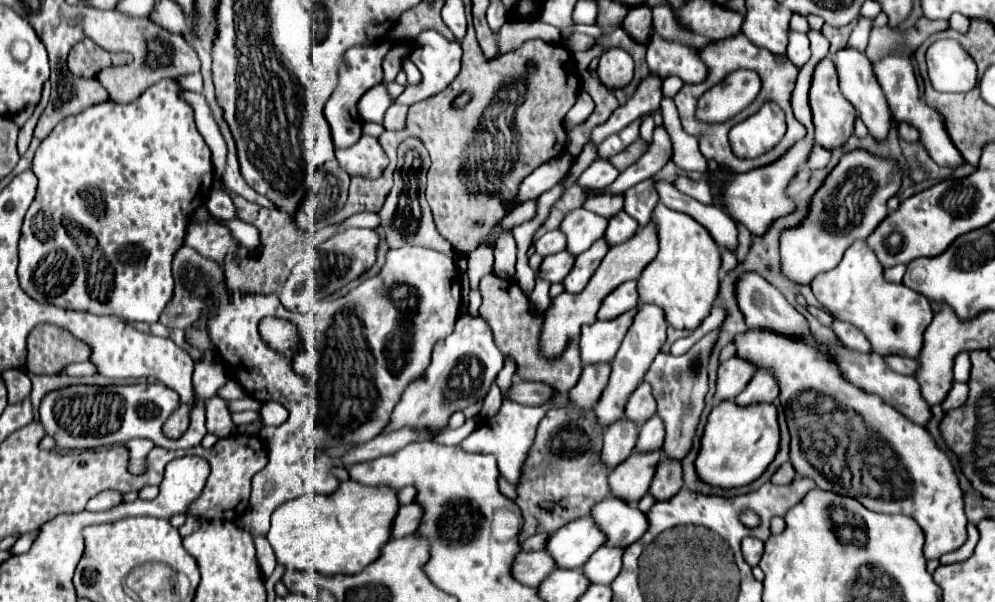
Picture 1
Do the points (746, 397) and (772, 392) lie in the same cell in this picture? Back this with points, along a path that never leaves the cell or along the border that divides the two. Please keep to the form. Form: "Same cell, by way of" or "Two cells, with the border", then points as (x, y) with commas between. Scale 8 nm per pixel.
Same cell, by way of (760, 391)

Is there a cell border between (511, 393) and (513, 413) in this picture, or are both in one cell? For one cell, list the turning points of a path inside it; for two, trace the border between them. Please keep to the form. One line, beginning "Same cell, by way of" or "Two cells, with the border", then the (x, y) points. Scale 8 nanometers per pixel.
Two cells, with the border (504, 399), (509, 399), (525, 406), (539, 406), (539, 404), (544, 404), (549, 400), (556, 392)

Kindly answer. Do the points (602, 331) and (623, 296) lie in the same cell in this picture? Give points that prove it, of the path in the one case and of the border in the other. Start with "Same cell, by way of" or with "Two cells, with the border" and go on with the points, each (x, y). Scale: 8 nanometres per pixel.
Two cells, with the border (598, 319), (602, 321), (614, 320), (617, 316), (621, 316), (621, 314), (639, 305)

